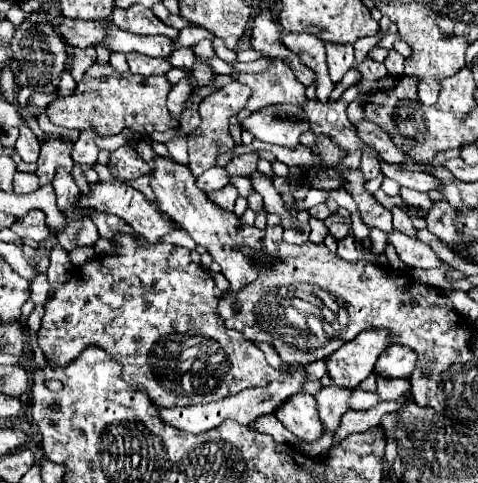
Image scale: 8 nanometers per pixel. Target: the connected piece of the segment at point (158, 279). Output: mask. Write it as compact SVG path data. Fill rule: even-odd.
M118 233L112 239L112 255L96 255L92 261L76 267L70 279L52 293L44 305L46 313L38 331L38 345L54 369L64 369L78 359L80 351L96 345L124 365L124 381L142 389L148 399L160 407L210 403L250 387L262 387L276 379L284 379L282 371L274 371L266 363L254 341L238 331L226 329L216 311L218 297L214 279L190 259L186 247L158 243L138 249L138 243L136 235Z

